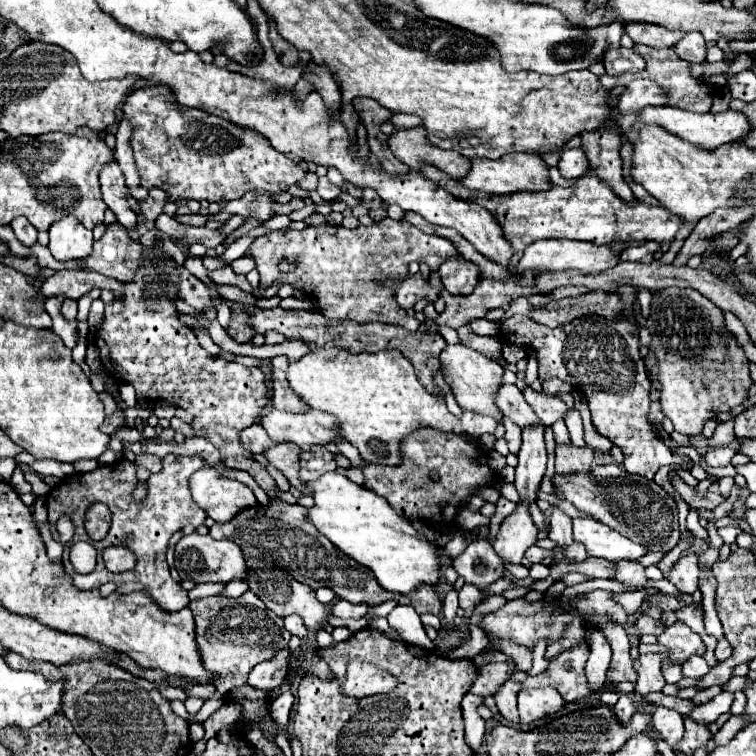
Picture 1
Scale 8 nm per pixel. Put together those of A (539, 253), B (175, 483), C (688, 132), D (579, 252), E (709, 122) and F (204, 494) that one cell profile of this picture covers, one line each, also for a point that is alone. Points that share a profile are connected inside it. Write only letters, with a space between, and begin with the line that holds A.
A D
B
C E
F

